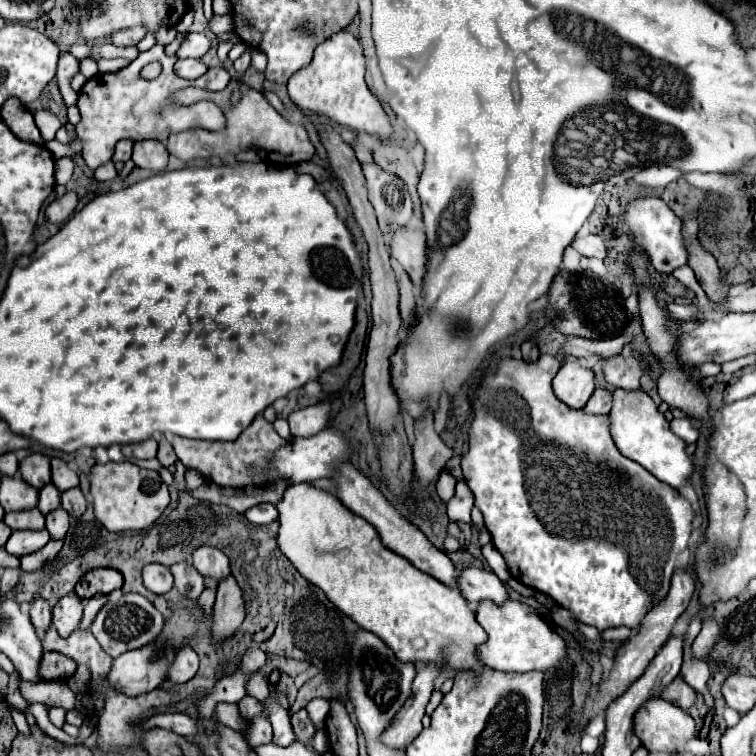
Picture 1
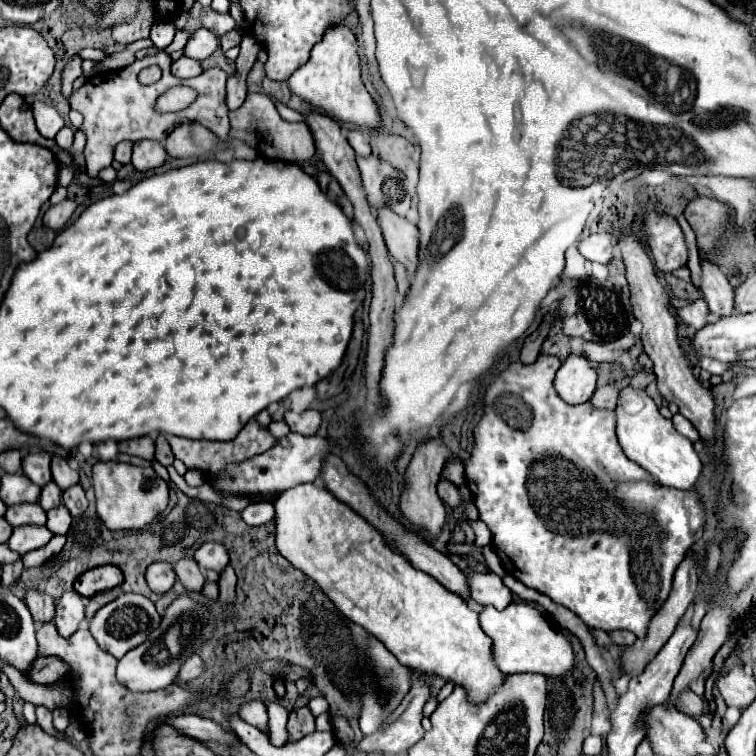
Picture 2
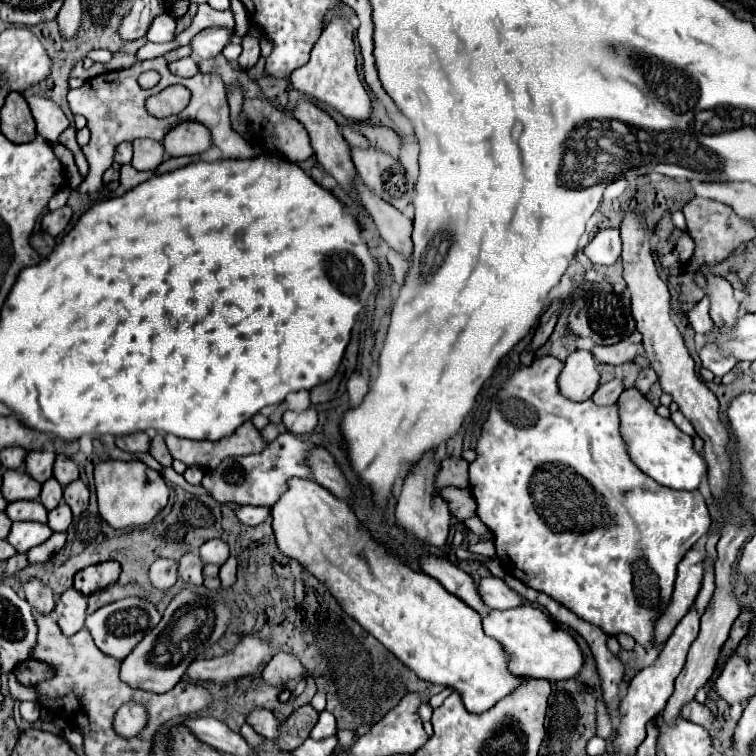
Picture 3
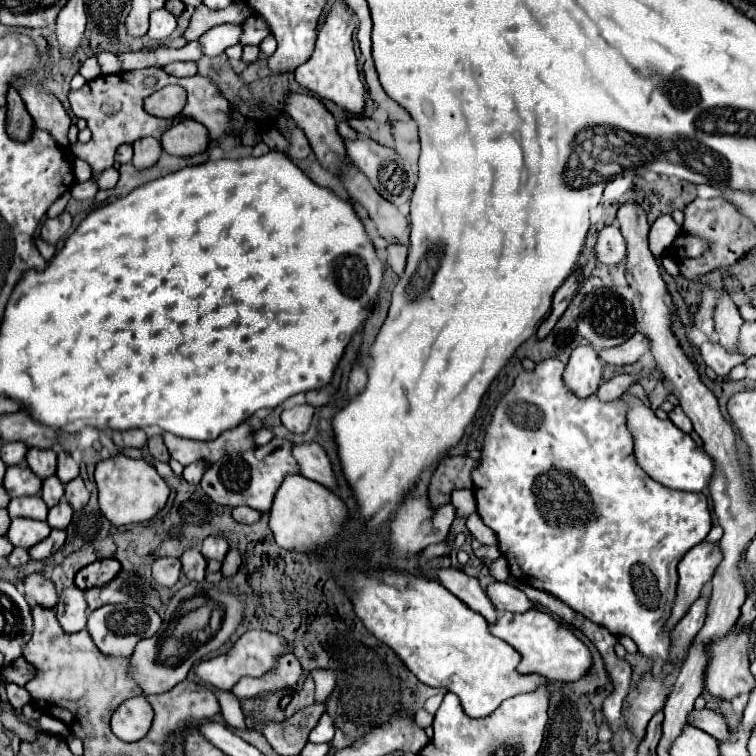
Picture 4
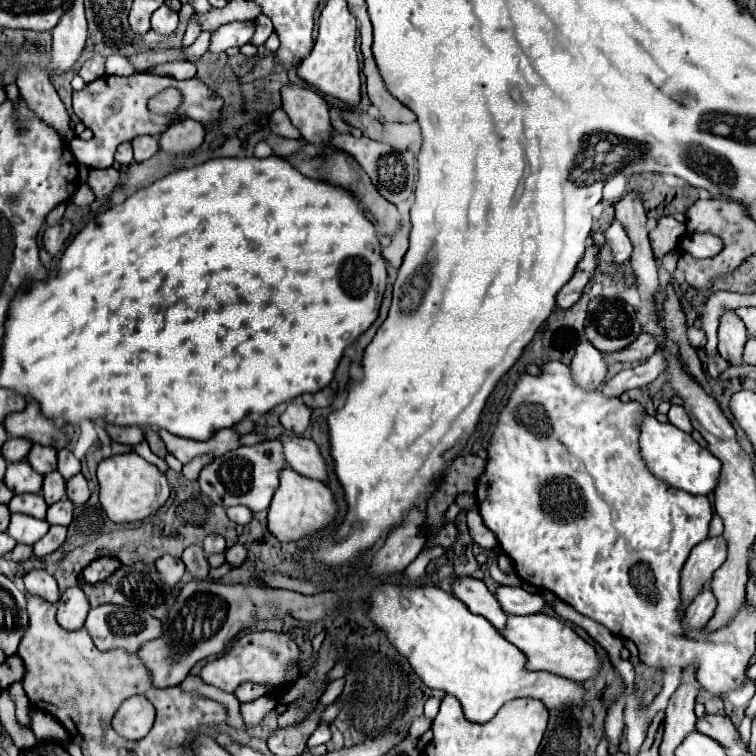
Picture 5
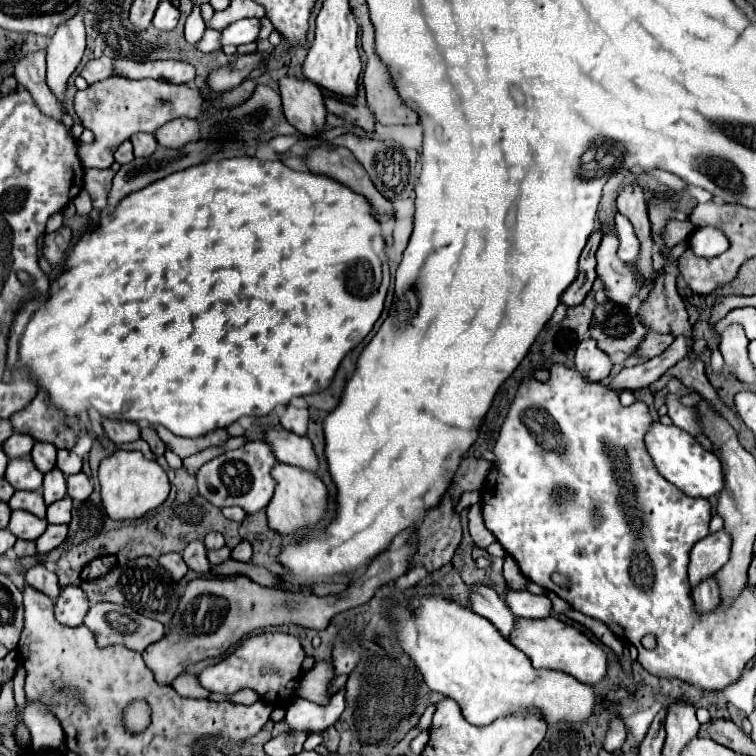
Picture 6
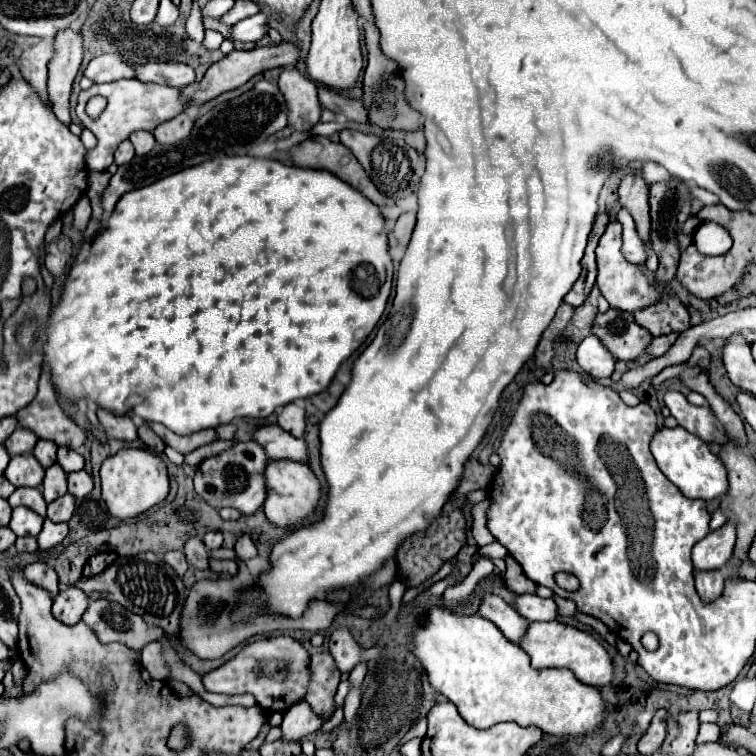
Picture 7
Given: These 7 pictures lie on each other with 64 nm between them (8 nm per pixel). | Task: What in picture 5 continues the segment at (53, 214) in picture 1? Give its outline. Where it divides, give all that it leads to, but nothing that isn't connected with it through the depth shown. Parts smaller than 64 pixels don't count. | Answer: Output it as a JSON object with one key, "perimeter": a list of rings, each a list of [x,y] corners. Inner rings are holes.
{"perimeter":[[[62,220],[58,226],[52,226],[52,228],[46,228],[44,236],[42,236],[42,244],[46,248],[46,252],[56,258],[62,250],[64,250],[64,244],[66,240],[70,238],[70,230],[72,230],[72,224],[68,220]]]}

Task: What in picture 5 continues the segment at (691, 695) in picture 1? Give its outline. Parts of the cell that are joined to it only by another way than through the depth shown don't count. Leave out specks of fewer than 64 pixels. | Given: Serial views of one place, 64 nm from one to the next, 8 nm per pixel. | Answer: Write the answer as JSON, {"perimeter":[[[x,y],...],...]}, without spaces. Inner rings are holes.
{"perimeter":[[[706,714],[704,718],[698,720],[696,730],[702,732],[702,734],[706,734],[706,736],[710,736],[710,738],[714,738],[716,742],[720,742],[726,748],[742,742],[740,732],[736,730],[736,726],[732,724],[732,720],[728,716],[712,716],[712,714]]]}

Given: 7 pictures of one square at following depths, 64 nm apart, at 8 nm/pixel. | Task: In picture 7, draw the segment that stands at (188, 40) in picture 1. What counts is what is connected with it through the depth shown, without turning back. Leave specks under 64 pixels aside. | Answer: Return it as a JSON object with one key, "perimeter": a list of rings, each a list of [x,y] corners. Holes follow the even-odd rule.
{"perimeter":[[[264,12],[244,18],[232,26],[234,40],[242,40],[242,42],[258,42],[266,34],[268,34],[268,14]]]}

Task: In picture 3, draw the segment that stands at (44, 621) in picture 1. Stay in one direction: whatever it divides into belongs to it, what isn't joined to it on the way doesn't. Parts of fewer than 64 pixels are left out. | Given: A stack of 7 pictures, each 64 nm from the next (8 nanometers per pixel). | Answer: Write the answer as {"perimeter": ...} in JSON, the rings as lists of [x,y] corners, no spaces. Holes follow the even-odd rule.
{"perimeter":[[[32,578],[24,584],[24,592],[26,592],[26,600],[30,602],[30,606],[36,612],[42,614],[50,614],[54,610],[54,592],[52,588],[48,588],[48,584],[44,584],[38,578]]]}

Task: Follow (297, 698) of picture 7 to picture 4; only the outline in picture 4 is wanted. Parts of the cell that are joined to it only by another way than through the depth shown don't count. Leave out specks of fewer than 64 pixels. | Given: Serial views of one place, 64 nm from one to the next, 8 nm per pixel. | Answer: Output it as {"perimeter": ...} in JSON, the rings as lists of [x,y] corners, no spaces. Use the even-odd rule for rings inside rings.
{"perimeter":[[[250,630],[246,634],[242,634],[234,646],[230,648],[228,654],[222,654],[222,656],[216,656],[216,658],[210,658],[210,660],[204,660],[196,666],[196,674],[202,682],[206,684],[212,684],[220,690],[232,690],[240,678],[244,676],[252,676],[252,678],[260,678],[264,674],[270,674],[276,670],[278,666],[278,660],[280,656],[292,652],[290,644],[282,638],[282,636],[276,636],[272,632],[264,632],[264,630]]]}

